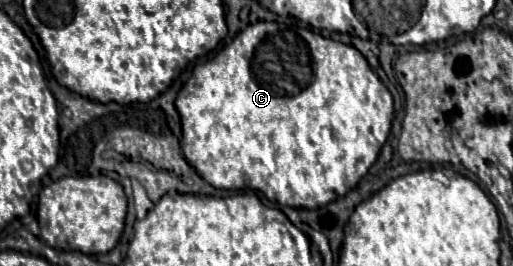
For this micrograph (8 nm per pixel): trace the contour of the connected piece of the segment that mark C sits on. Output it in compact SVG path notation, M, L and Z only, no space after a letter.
M258 21L254 25L248 25L214 59L202 65L196 65L192 77L188 79L188 83L180 89L176 97L176 109L180 113L182 125L180 139L182 153L204 181L208 181L212 187L218 187L218 189L250 187L250 189L262 191L268 199L278 201L280 205L304 207L304 209L316 209L320 205L328 205L330 201L344 197L348 191L356 187L356 183L367 174L370 165L376 161L380 147L384 145L390 133L390 123L394 117L394 103L390 91L380 83L380 79L368 67L366 59L362 57L358 49L348 47L344 43L336 43L308 29L288 29L288 27L280 27L278 23L268 23L268 21Z

